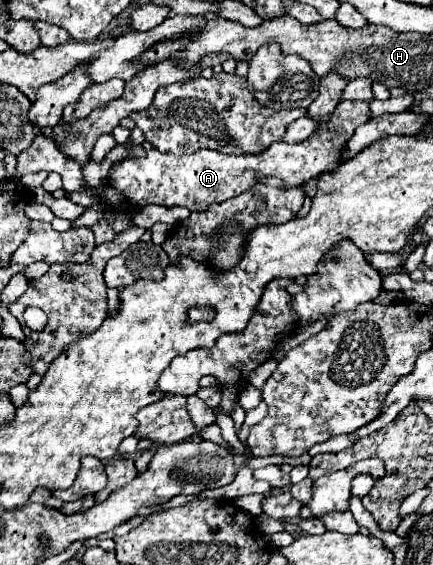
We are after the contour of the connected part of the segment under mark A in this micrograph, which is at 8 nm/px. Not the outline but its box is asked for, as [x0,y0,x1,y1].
[109,100,369,212]

